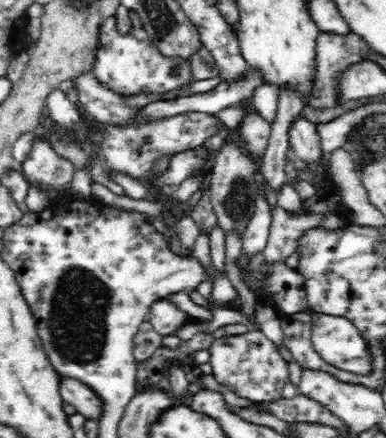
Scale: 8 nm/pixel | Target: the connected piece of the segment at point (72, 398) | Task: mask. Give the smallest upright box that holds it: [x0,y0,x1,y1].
[59,376,101,422]

